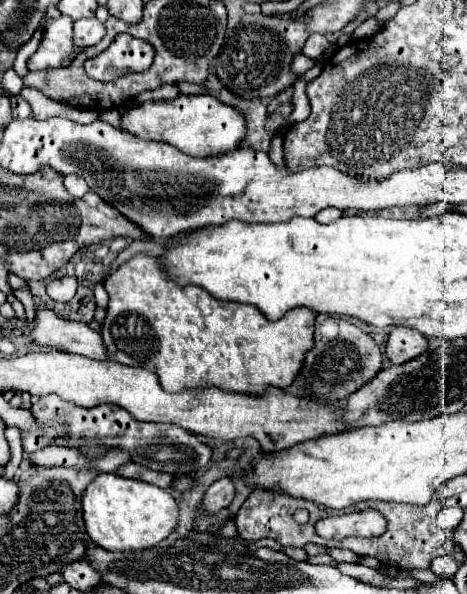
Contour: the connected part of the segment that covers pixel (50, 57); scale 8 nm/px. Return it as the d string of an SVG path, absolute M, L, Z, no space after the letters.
M59 16L45 28L45 36L37 52L29 58L29 70L47 70L63 66L63 60L73 52L73 18Z

